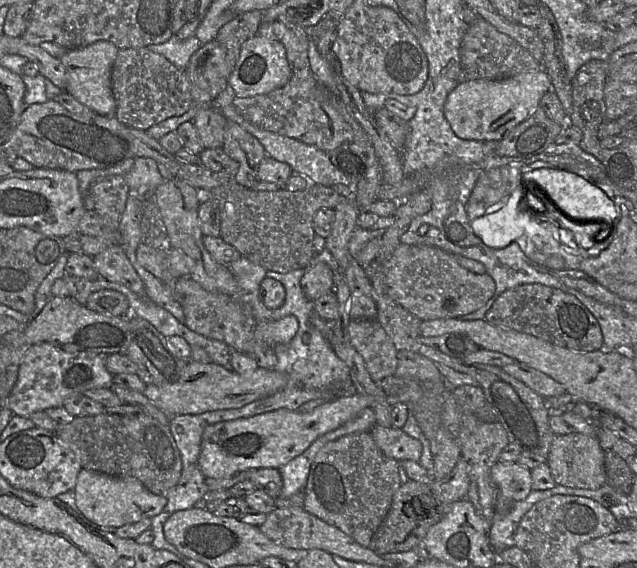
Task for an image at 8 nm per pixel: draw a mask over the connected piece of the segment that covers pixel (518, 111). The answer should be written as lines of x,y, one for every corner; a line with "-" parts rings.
544,68
500,80
462,81
447,96
444,116
455,134
462,139
499,142
540,106
542,96
550,89
552,82

